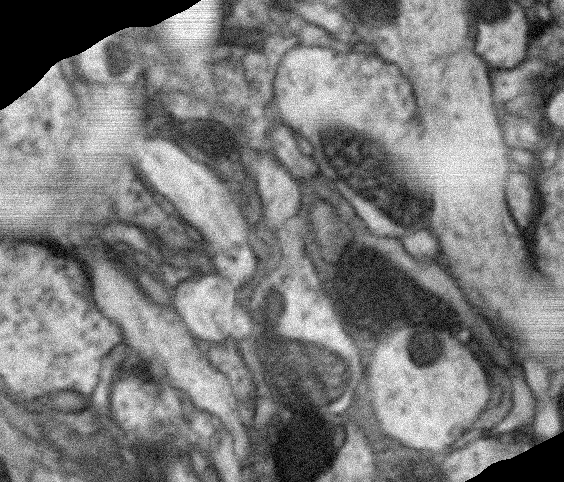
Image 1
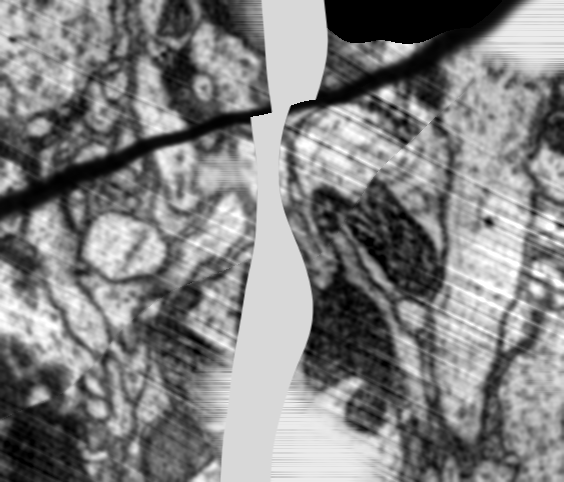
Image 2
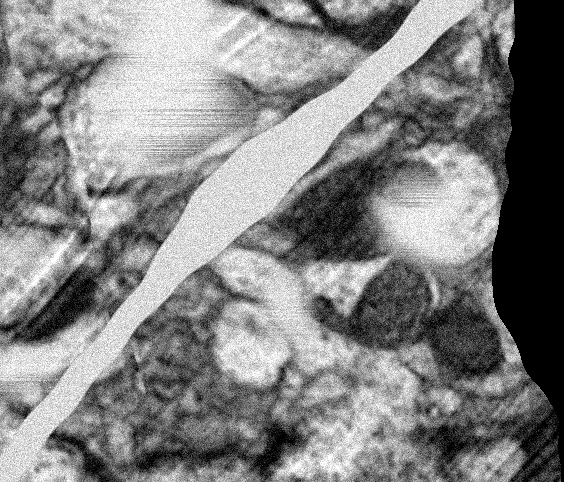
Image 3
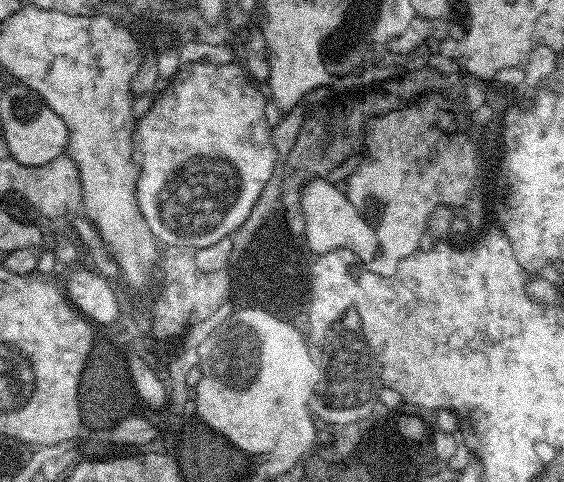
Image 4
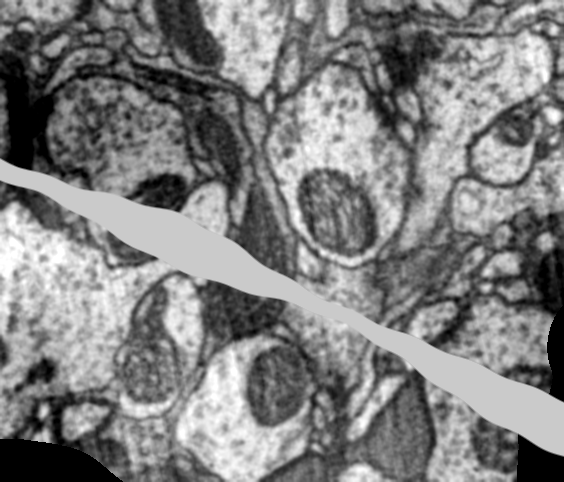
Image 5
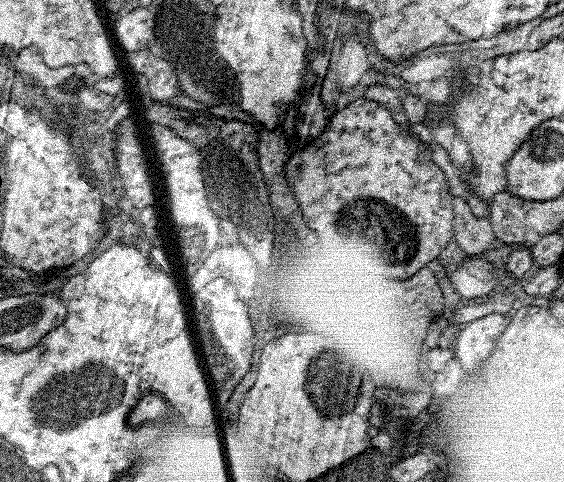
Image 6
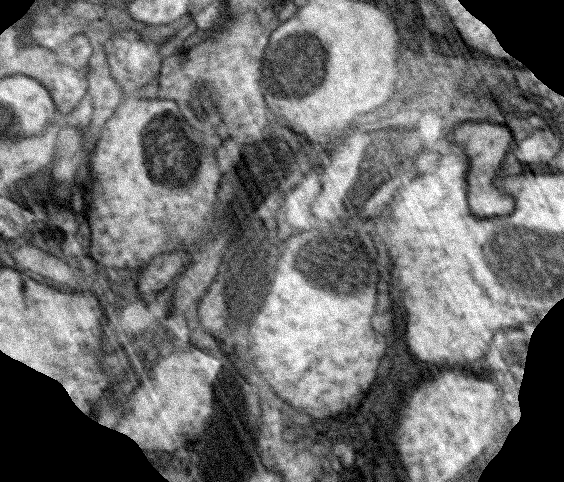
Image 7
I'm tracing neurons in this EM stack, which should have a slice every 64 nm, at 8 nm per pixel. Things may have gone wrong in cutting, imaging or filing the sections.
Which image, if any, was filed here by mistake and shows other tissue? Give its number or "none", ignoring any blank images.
none

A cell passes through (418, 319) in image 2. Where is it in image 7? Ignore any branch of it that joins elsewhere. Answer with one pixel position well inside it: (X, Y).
(227, 154)

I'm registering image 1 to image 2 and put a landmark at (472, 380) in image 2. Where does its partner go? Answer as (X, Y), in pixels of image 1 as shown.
(508, 270)

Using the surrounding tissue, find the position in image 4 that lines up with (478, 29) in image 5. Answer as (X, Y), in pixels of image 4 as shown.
(70, 10)

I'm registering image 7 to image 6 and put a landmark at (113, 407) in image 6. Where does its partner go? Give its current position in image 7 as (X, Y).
(514, 228)

